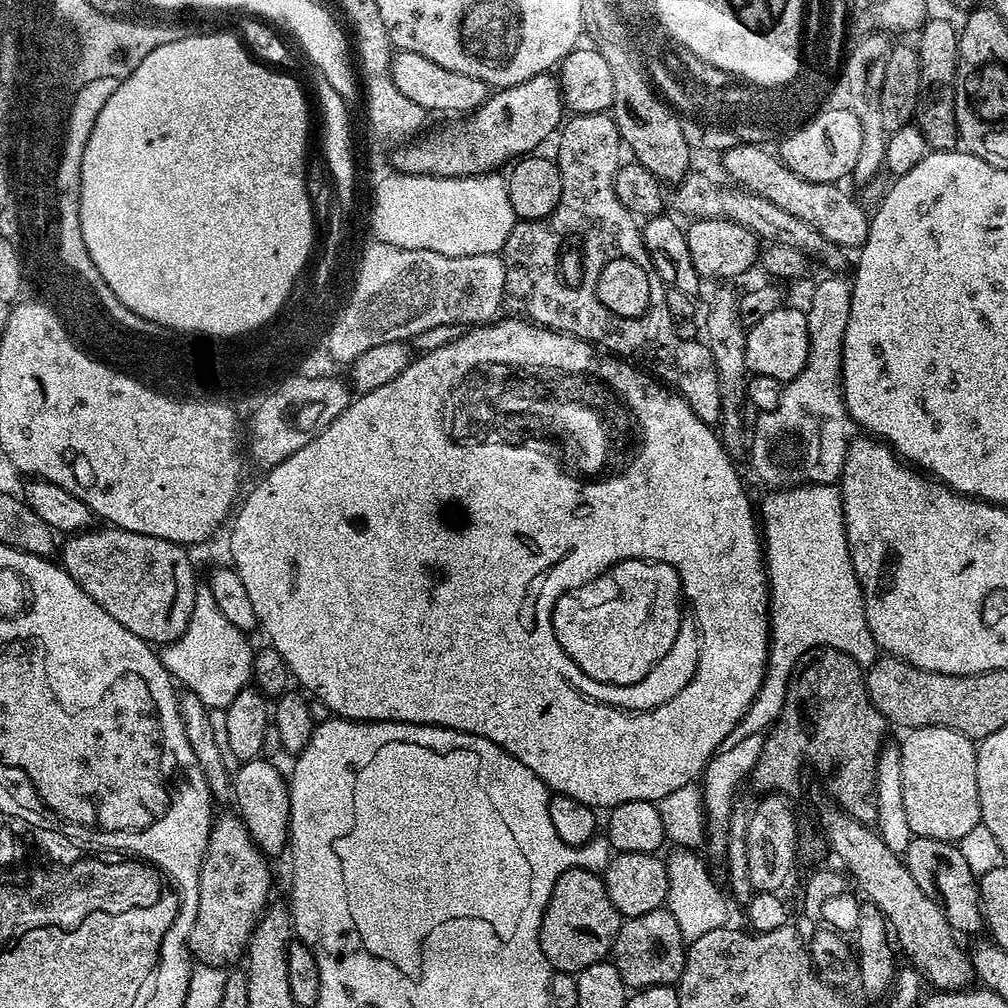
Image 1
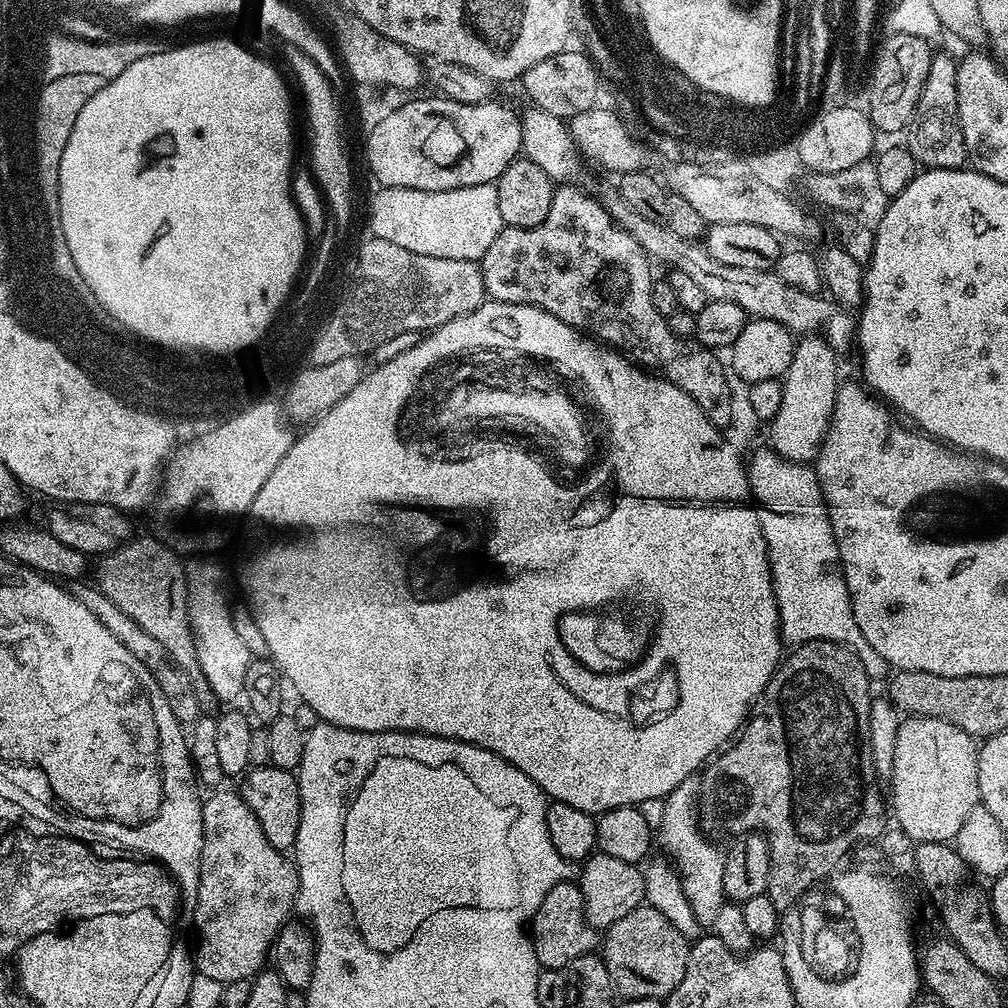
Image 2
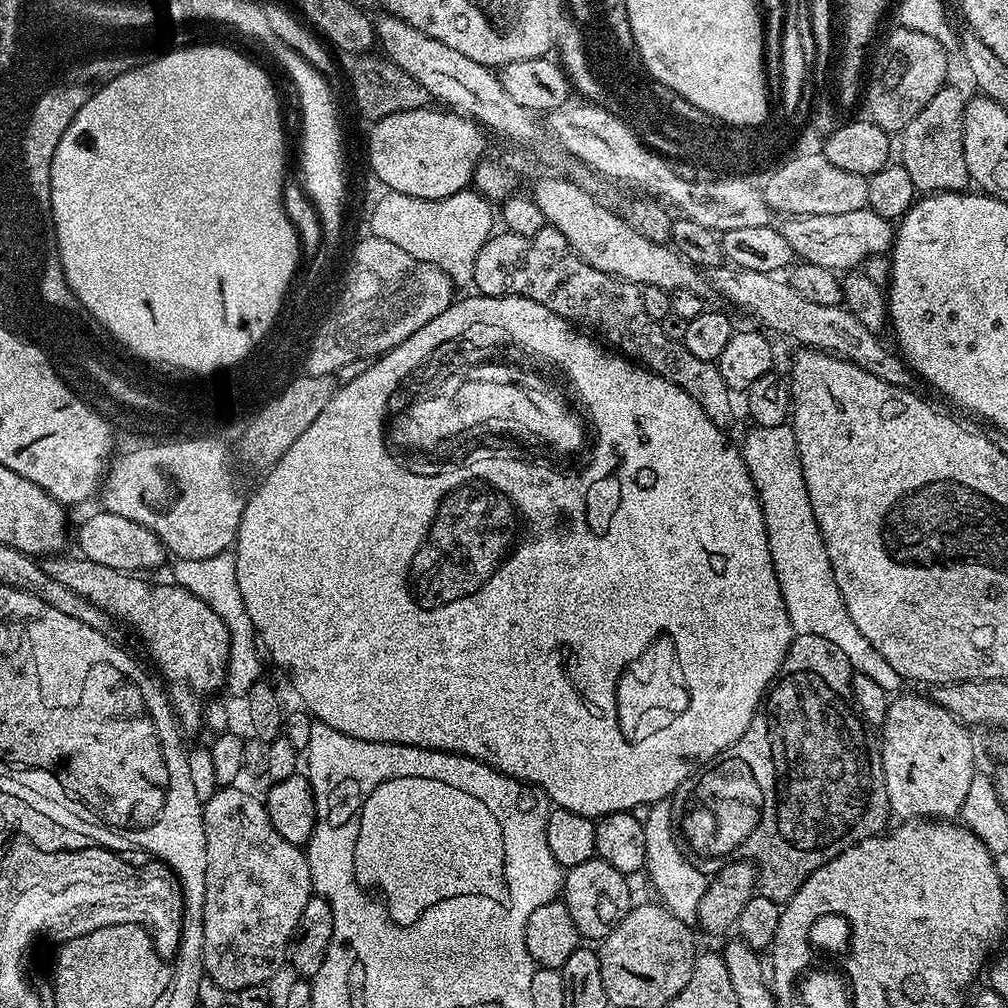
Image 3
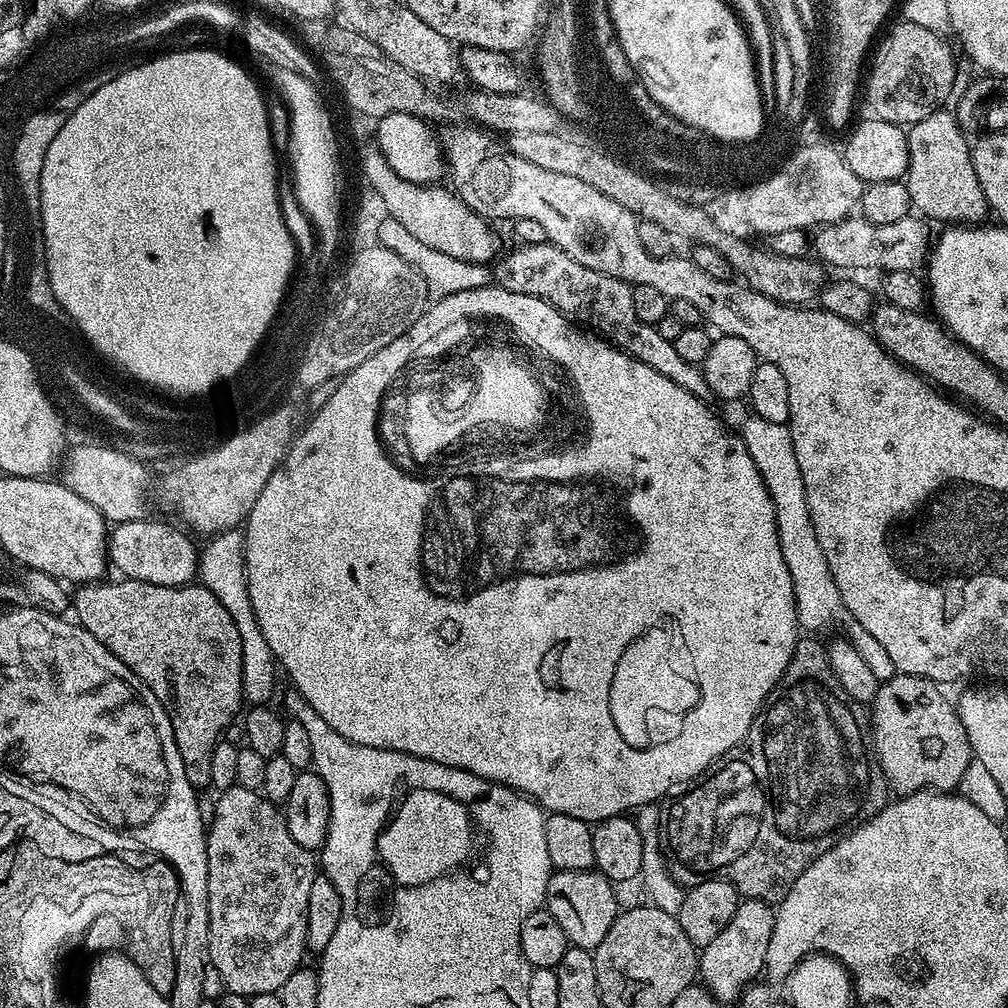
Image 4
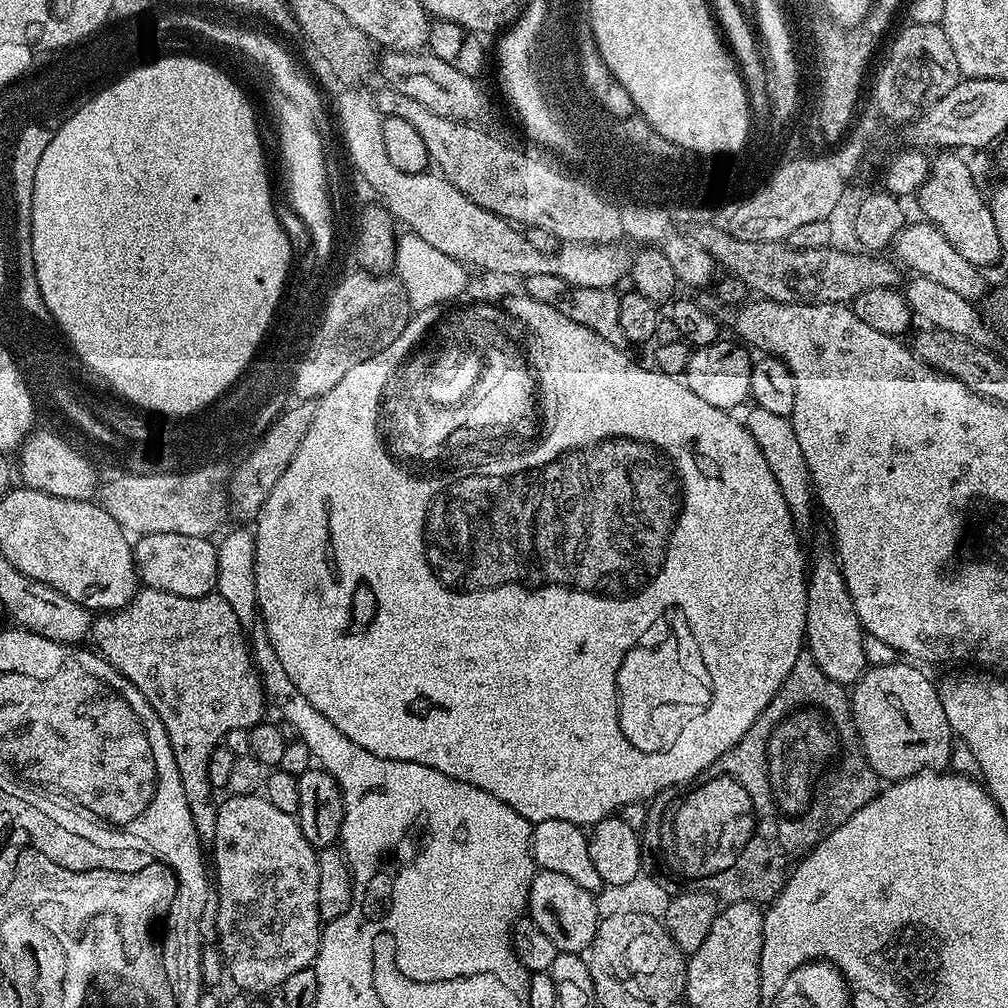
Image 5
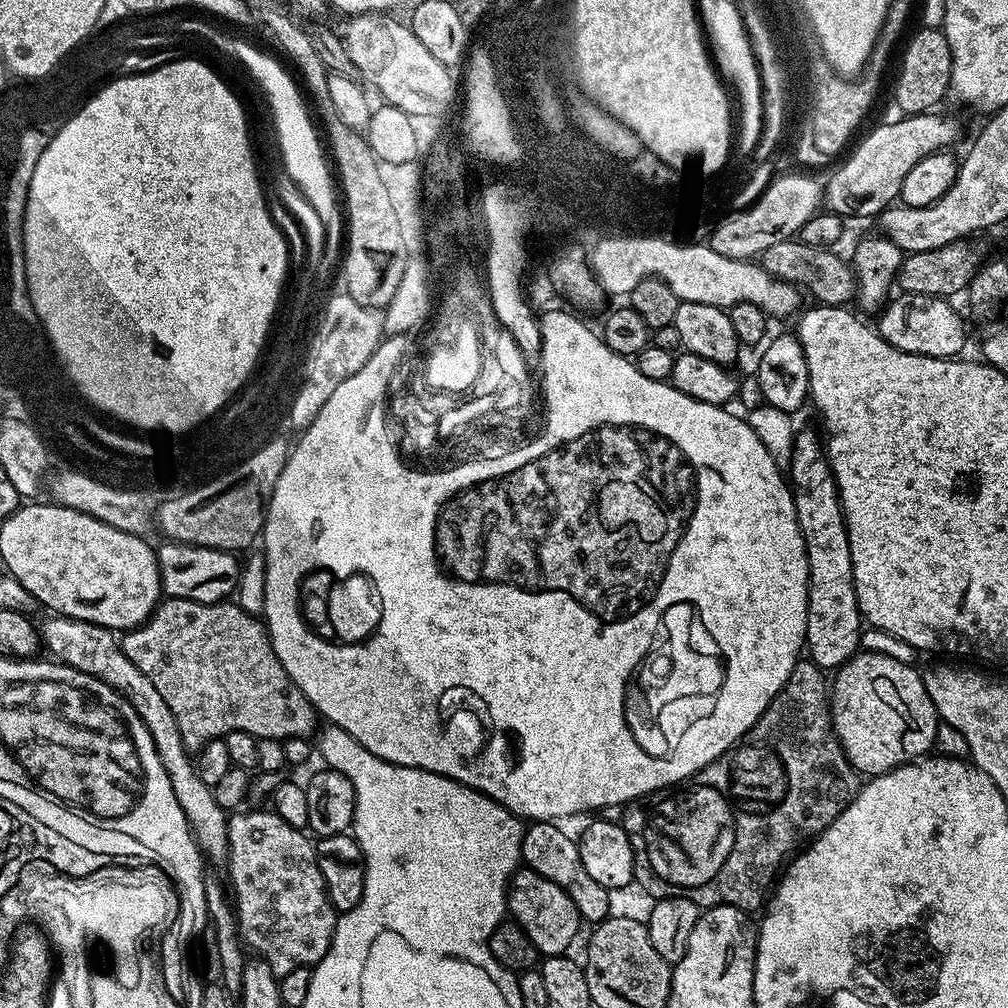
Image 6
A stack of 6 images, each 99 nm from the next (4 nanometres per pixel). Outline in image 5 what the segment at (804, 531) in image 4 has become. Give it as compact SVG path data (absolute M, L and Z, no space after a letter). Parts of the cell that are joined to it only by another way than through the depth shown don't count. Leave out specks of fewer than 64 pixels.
M752 406L747 409L748 433L758 442L770 471L774 473L774 482L778 482L778 490L782 490L782 498L786 498L786 506L790 506L792 521L797 529L805 530L812 524L812 508L814 512L814 489L812 477L808 474L806 458L802 458L802 446L798 446L798 437L794 434L794 426L789 417L774 414L771 410L762 410Z

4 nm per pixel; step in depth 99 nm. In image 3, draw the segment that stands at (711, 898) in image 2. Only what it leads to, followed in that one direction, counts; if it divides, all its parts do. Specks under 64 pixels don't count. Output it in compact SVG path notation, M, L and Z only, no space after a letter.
M669 799L659 800L649 805L643 829L646 839L646 862L644 870L649 883L659 898L659 901L668 908L676 918L679 918L688 927L697 925L698 904L702 900L707 884L707 875L703 875L698 869L687 862L687 855L681 850L676 827L672 821L672 804Z

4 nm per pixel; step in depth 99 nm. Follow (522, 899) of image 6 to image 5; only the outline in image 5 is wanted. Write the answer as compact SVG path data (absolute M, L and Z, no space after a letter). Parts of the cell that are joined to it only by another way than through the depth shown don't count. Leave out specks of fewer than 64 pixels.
M539 869L530 882L527 915L554 942L557 952L587 953L594 942L594 934L598 930L602 915L599 912L597 897L593 893L582 890L566 874L558 874L554 870Z

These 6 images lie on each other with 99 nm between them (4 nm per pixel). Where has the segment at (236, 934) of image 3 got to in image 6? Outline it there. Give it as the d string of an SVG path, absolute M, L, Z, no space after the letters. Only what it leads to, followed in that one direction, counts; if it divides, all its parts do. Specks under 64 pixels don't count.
M237 811L228 821L228 876L232 879L232 892L236 895L236 920L244 940L259 959L265 960L277 978L290 974L290 970L312 968L326 954L336 929L338 913L333 908L318 866L316 844L304 837L299 828L282 822L277 812Z

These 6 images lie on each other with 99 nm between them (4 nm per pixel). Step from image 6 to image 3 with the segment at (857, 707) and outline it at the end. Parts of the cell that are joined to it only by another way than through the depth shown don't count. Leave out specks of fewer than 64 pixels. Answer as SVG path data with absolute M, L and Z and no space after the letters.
M900 696L888 705L888 713L882 725L884 748L882 747L882 770L886 782L886 798L893 817L901 816L904 822L913 820L943 821L960 815L962 802L966 802L966 793L970 791L970 778L978 774L976 768L976 748L972 745L972 736L967 727L956 717L938 706L936 701L924 696Z

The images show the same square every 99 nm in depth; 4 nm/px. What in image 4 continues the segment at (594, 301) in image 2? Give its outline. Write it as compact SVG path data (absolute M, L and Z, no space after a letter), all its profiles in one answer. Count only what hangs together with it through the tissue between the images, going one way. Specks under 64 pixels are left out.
M551 242L521 243L516 247L520 248L513 252L505 251L495 261L496 269L491 269L490 276L497 288L542 298L542 302L554 306L554 310L567 316L573 324L591 330L597 337L619 349L623 355L632 357L633 361L650 366L650 370L658 370L658 374L670 378L670 382L682 386L682 390L694 394L694 398L705 402L713 399L710 386L706 386L703 367L679 357L673 341L662 338L654 324L642 322L638 314L634 314L632 289L624 281L604 276L574 262L574 258L570 258Z

